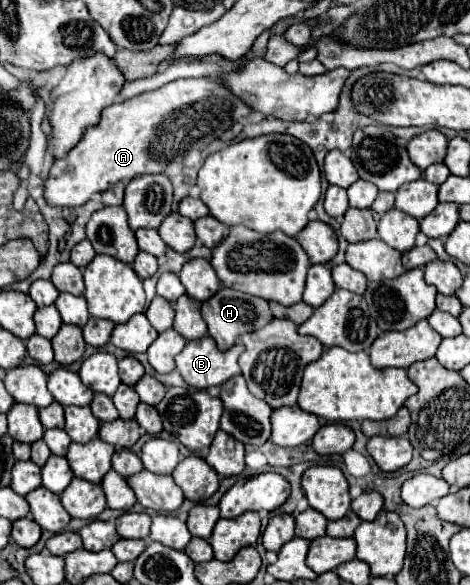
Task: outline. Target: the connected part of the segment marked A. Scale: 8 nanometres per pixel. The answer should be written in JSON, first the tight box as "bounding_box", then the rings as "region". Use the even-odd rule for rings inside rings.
{"bounding_box":[46,77,252,207],"region":[[[220,77],[176,79],[156,91],[140,93],[104,109],[96,127],[88,129],[78,147],[64,159],[56,159],[46,181],[46,201],[52,205],[78,207],[92,193],[102,193],[118,181],[138,175],[164,173],[172,161],[182,161],[188,149],[206,147],[252,109],[232,95]]]}

